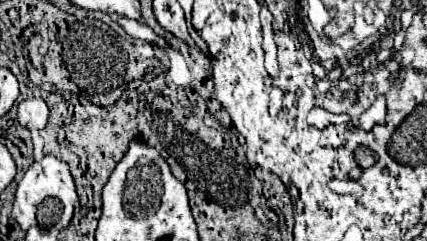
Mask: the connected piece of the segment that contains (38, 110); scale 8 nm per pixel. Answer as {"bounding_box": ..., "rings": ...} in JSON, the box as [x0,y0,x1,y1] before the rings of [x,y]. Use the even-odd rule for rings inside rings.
{"bounding_box":[17,98,49,130],"rings":[[[27,98],[17,106],[19,114],[17,120],[21,126],[29,128],[29,130],[41,130],[47,124],[47,116],[49,116],[49,108],[43,102],[43,98]]]}

